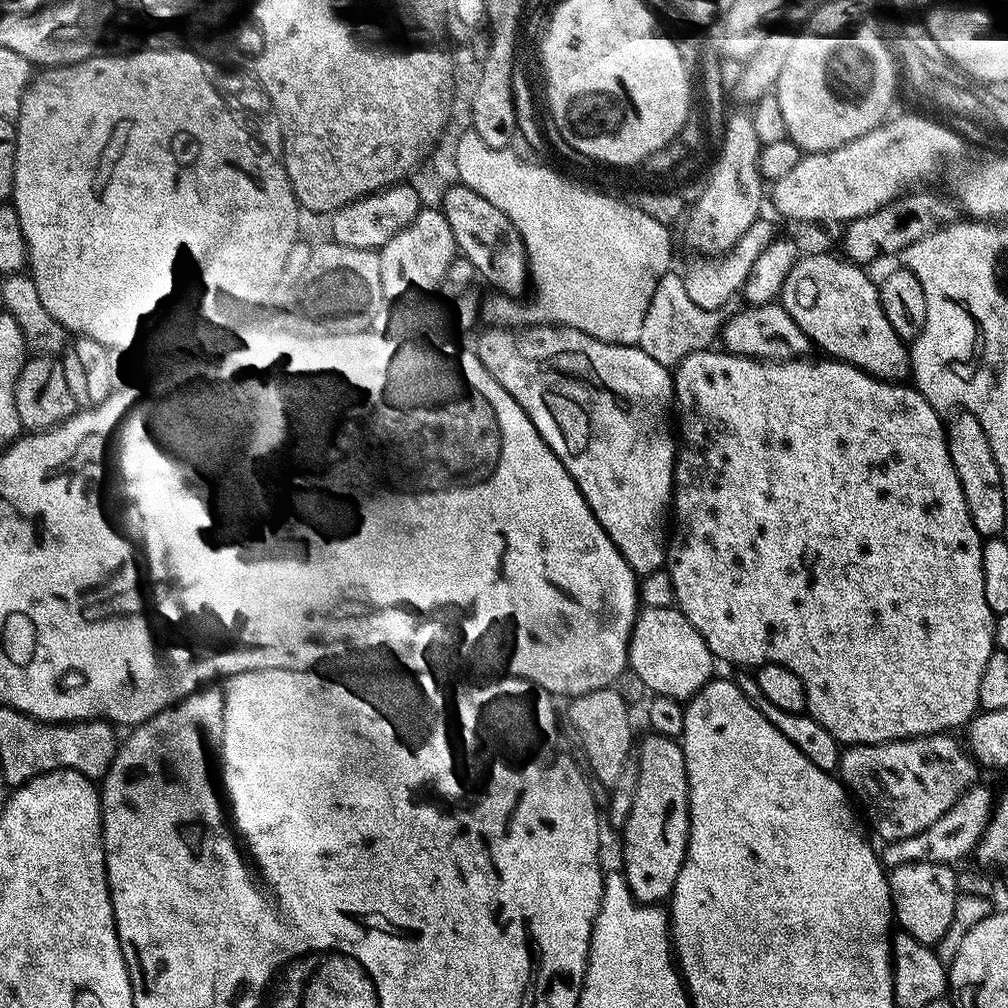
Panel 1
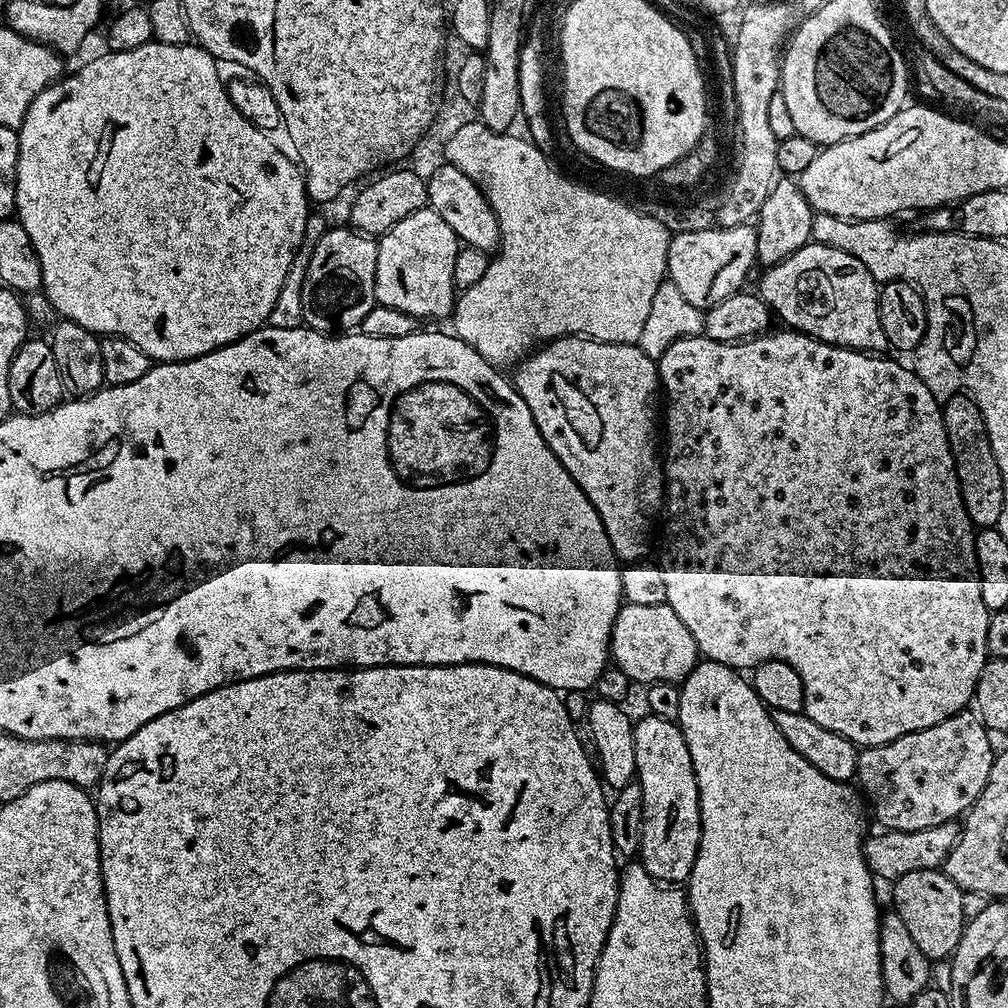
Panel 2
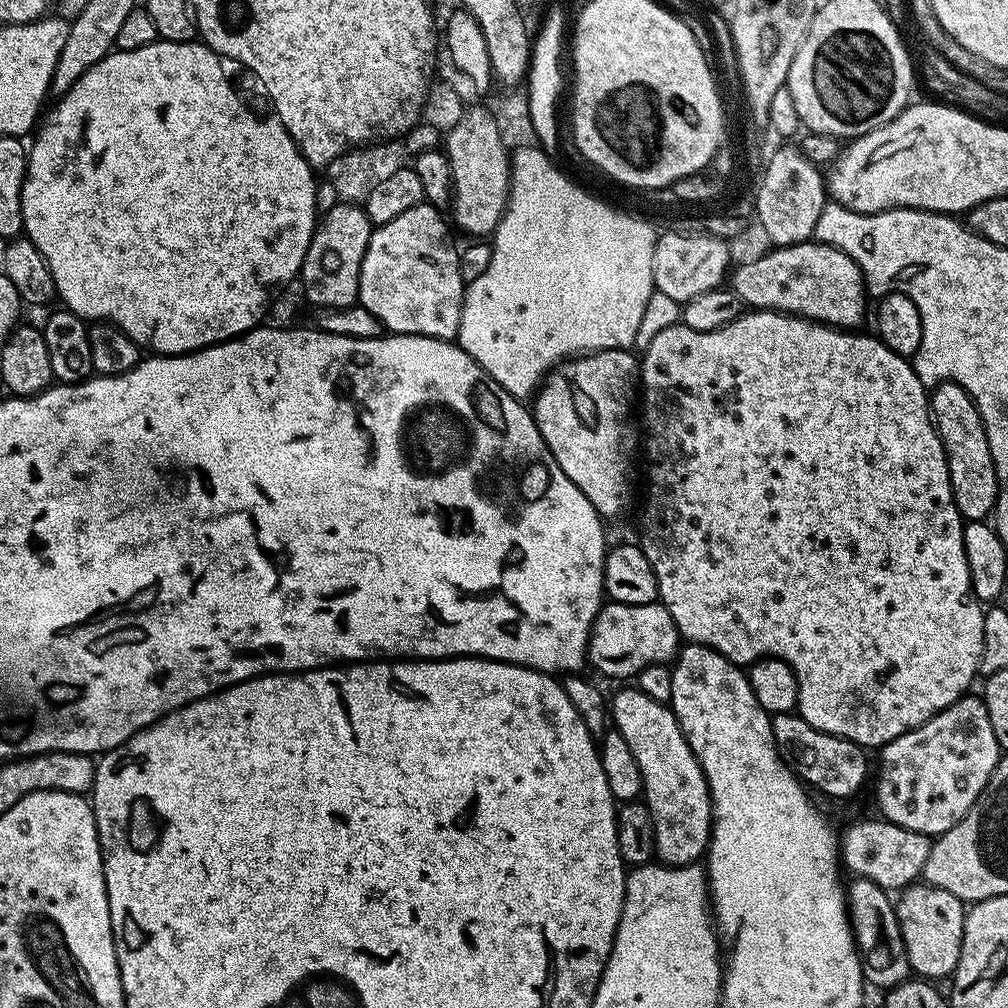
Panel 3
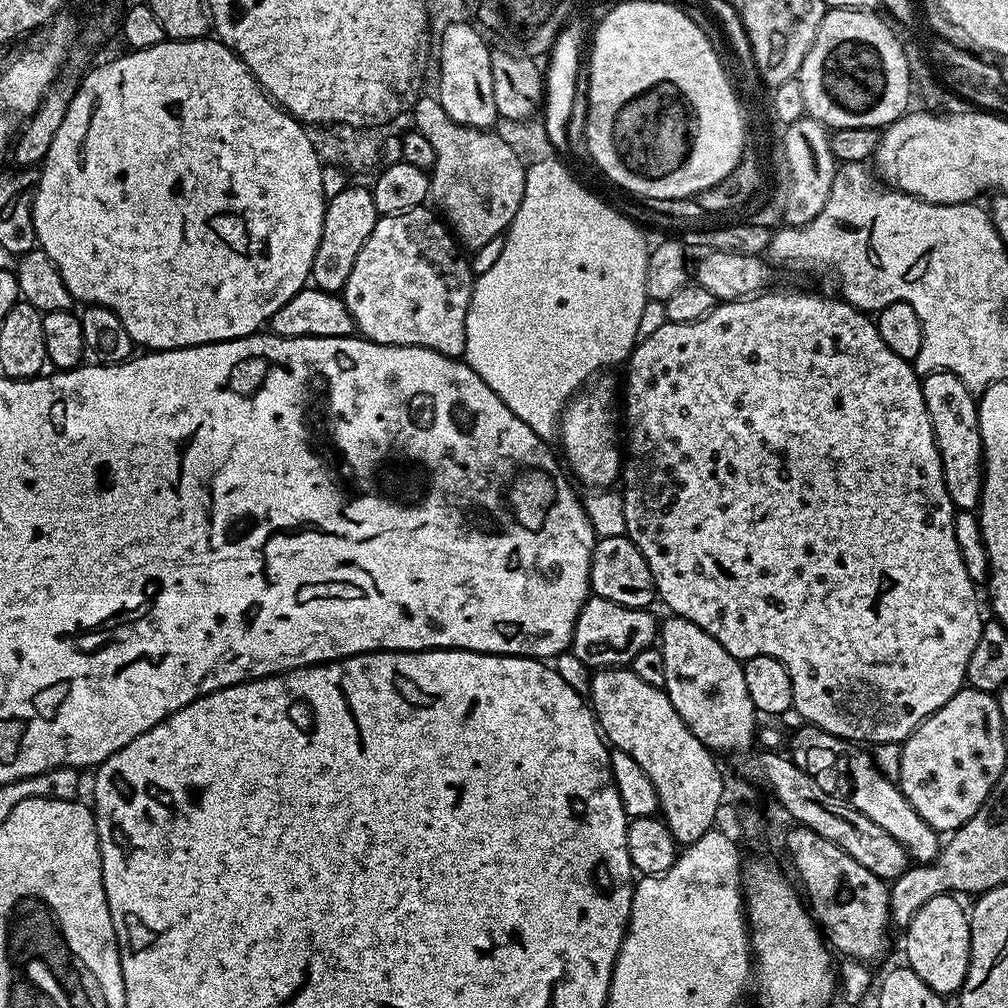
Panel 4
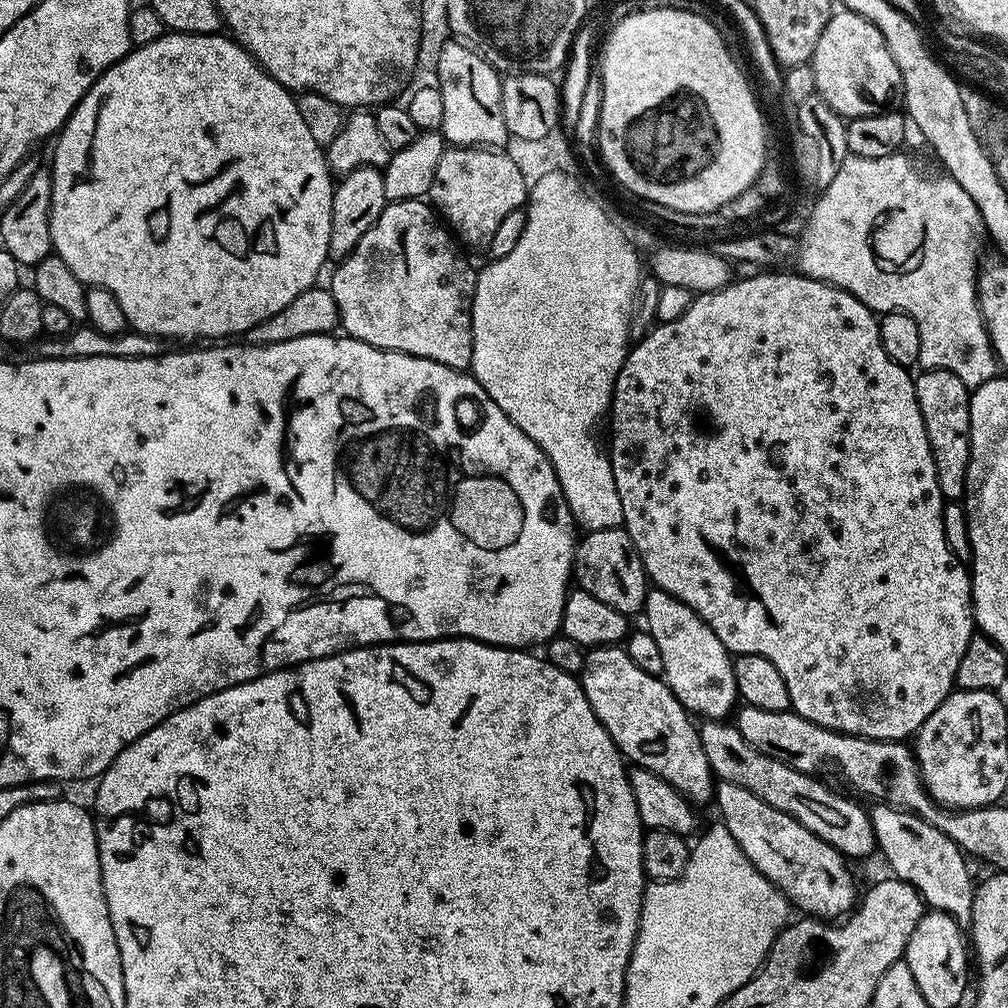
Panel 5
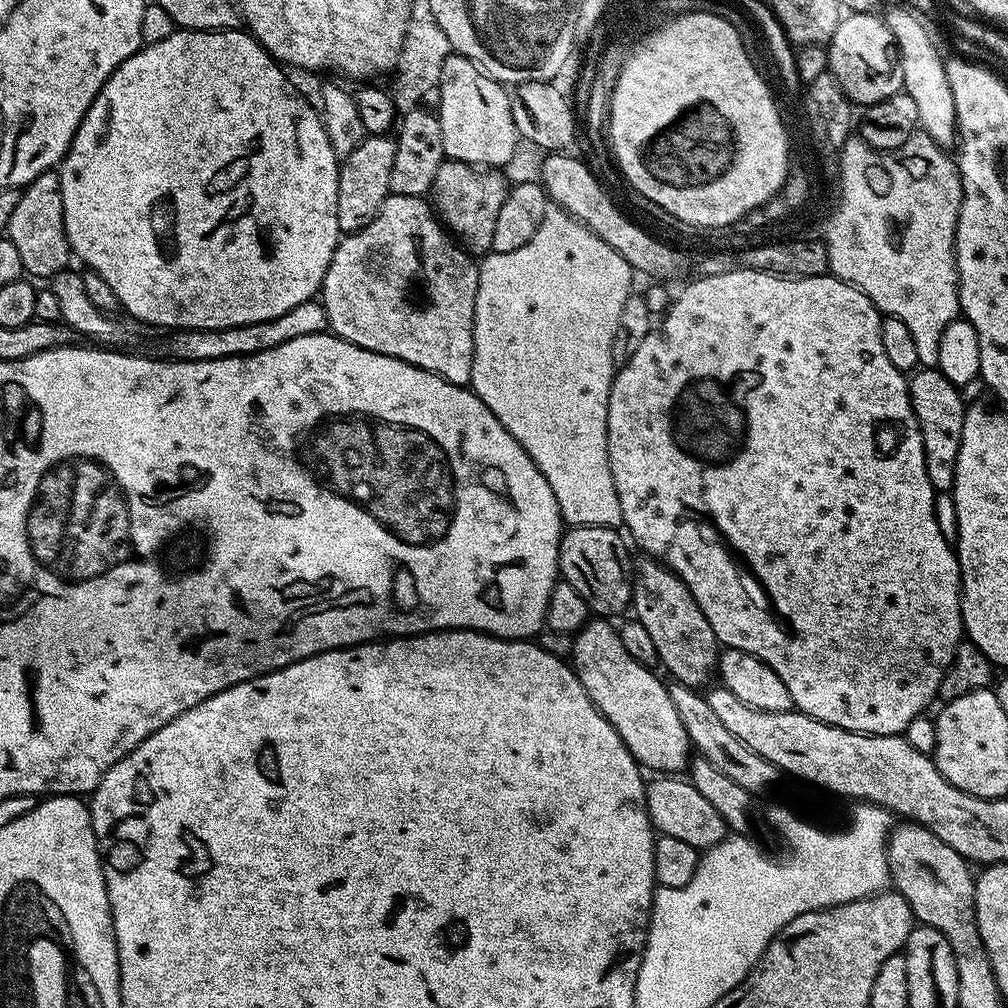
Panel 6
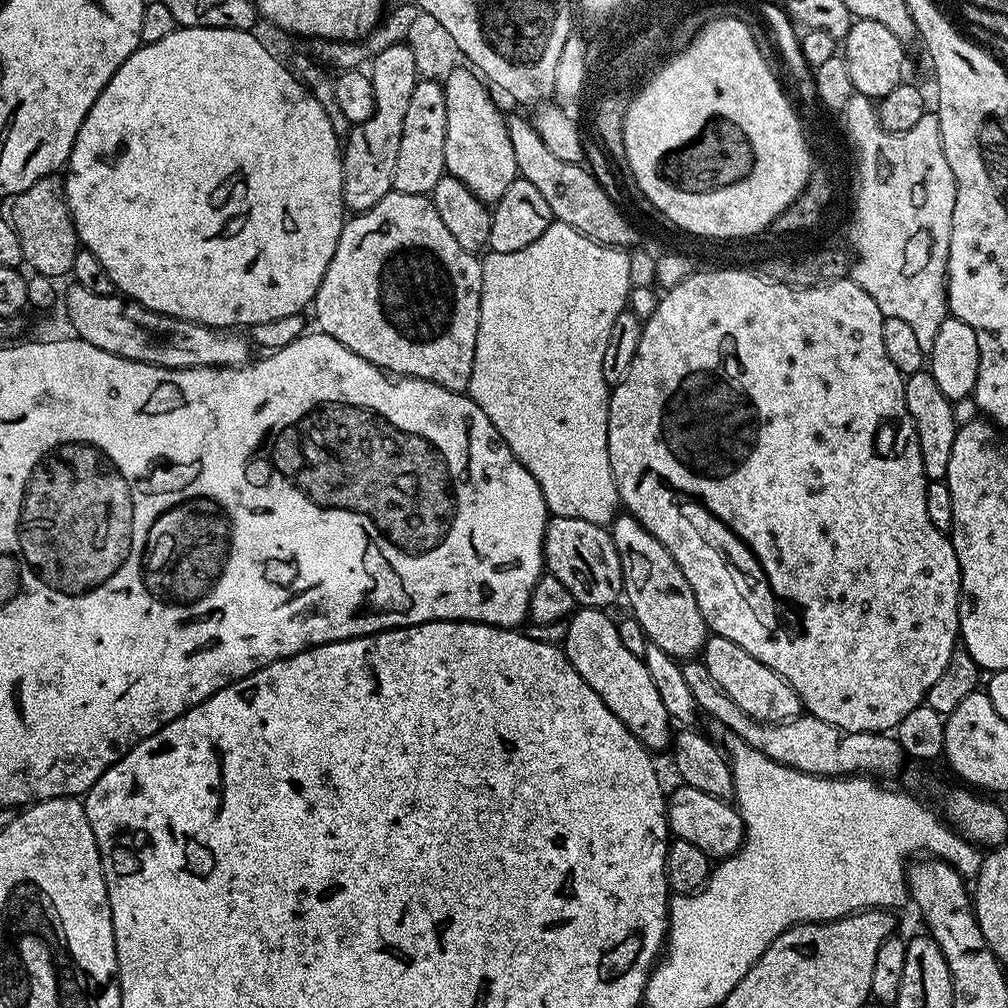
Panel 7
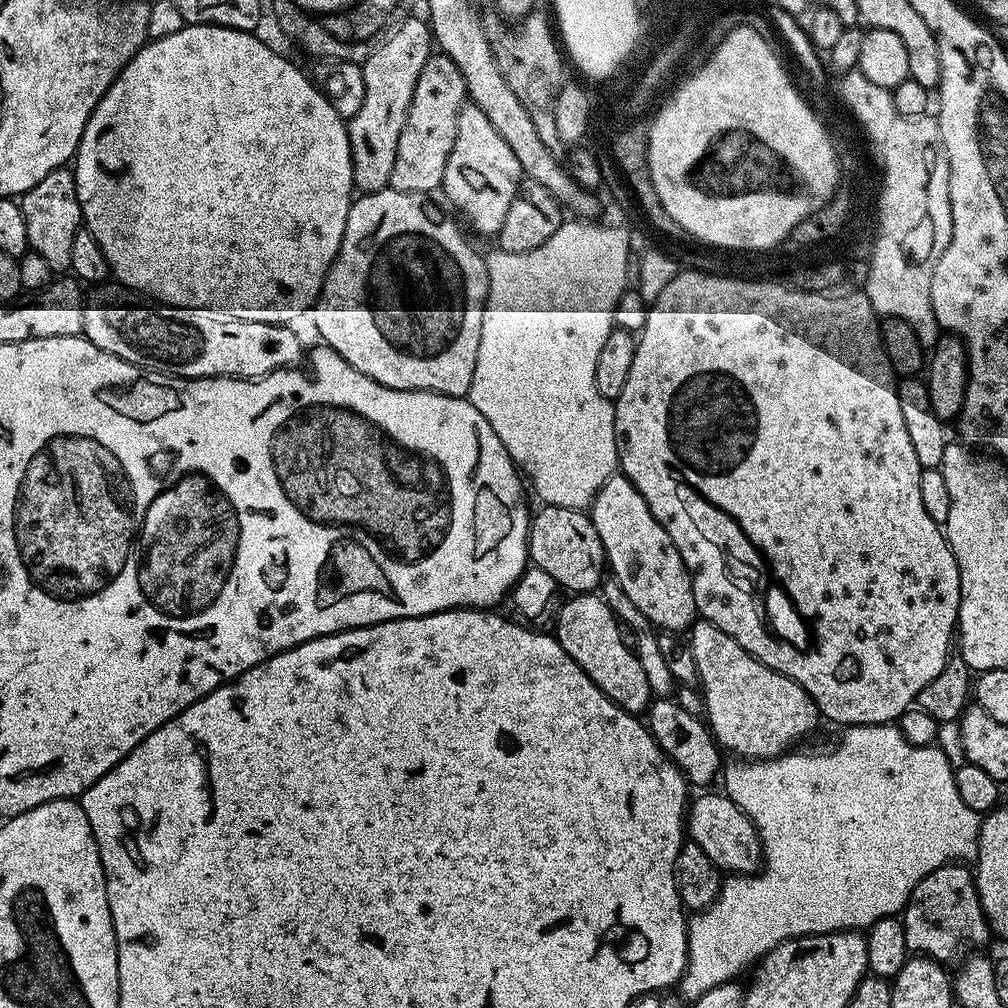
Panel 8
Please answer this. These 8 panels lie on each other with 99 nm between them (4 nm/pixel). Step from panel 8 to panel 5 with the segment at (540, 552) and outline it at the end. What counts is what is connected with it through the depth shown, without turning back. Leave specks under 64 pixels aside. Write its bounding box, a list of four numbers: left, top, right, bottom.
[574,527,650,614]

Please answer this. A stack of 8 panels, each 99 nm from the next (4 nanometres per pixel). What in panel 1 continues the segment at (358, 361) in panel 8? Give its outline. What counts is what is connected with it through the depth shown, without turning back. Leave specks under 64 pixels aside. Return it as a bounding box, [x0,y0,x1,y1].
[379,207,458,301]

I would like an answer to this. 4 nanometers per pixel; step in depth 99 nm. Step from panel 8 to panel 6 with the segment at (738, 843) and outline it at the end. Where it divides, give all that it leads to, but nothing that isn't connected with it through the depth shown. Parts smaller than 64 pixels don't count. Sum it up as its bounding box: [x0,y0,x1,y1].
[646,774,730,850]

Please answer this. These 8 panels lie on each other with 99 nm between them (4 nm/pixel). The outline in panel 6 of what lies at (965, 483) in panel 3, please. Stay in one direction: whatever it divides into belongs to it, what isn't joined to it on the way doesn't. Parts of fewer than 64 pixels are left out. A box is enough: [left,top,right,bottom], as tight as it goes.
[908,366,966,494]

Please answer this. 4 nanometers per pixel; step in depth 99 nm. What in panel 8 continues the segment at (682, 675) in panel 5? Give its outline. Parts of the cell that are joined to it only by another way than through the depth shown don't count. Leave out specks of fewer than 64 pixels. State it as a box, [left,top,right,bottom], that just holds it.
[590,474,698,634]

